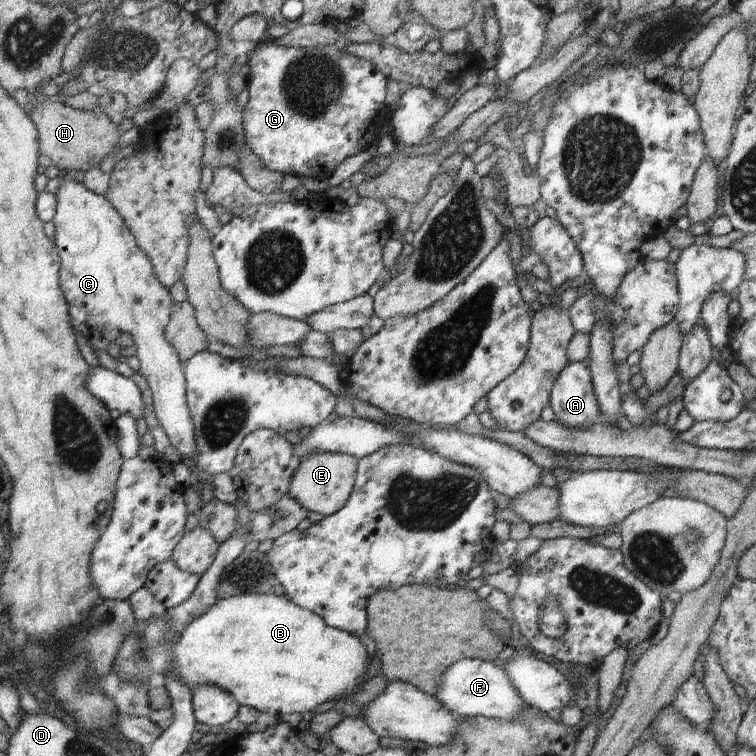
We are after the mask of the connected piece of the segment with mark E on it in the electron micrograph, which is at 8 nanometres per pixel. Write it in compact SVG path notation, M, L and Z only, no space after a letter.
M314 451L303 456L295 466L290 495L307 511L328 516L339 511L351 495L357 473L357 458L344 453Z

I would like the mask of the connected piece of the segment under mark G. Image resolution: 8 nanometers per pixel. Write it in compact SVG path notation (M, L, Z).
M267 38L258 42L256 47L247 56L247 64L248 68L250 68L250 73L247 76L249 98L248 103L242 111L245 144L264 163L264 166L267 166L271 171L276 171L283 175L292 174L300 178L302 176L311 176L318 180L328 179L340 162L376 144L378 137L384 132L390 112L389 106L387 105L388 99L386 97L388 80L386 76L380 72L380 69L371 62L344 53L343 46L344 43L325 47L285 47L279 45L276 41L268 41Z

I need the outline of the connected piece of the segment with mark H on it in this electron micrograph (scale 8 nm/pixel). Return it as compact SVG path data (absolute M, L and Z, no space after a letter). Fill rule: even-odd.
M42 97L29 114L36 125L39 140L39 154L50 158L52 165L57 166L66 174L78 170L87 173L93 168L99 168L106 154L114 152L118 146L118 125L102 111L81 111L72 108L64 100L50 100Z

